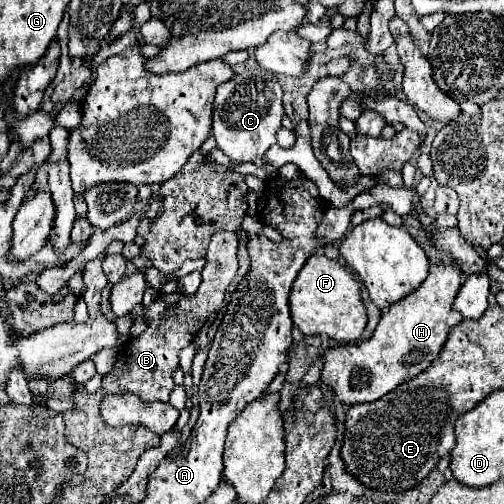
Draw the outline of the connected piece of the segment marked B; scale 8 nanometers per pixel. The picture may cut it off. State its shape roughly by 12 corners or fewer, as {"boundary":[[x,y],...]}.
{"boundary":[[235,232],[211,238],[201,286],[131,310],[143,334],[119,350],[103,392],[169,402],[181,348],[221,310]]}

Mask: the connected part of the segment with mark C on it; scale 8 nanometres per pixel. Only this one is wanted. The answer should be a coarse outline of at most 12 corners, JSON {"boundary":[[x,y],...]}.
{"boundary":[[259,66],[219,86],[211,136],[233,162],[277,142],[283,90]]}

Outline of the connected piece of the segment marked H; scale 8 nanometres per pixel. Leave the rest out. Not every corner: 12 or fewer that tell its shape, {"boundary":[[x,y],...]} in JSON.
{"boundary":[[431,266],[371,338],[325,350],[319,384],[375,402],[437,358],[463,276]]}

